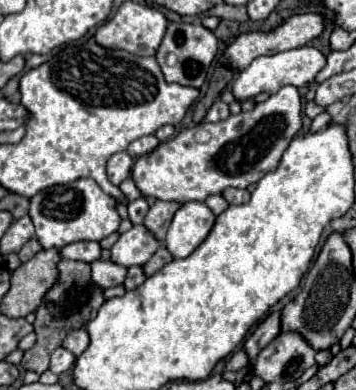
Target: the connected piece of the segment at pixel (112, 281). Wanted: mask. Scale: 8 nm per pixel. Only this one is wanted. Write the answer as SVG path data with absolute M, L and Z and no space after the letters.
M93 261L91 263L91 279L101 289L109 289L121 285L125 281L127 269L121 265L113 265L111 261Z

